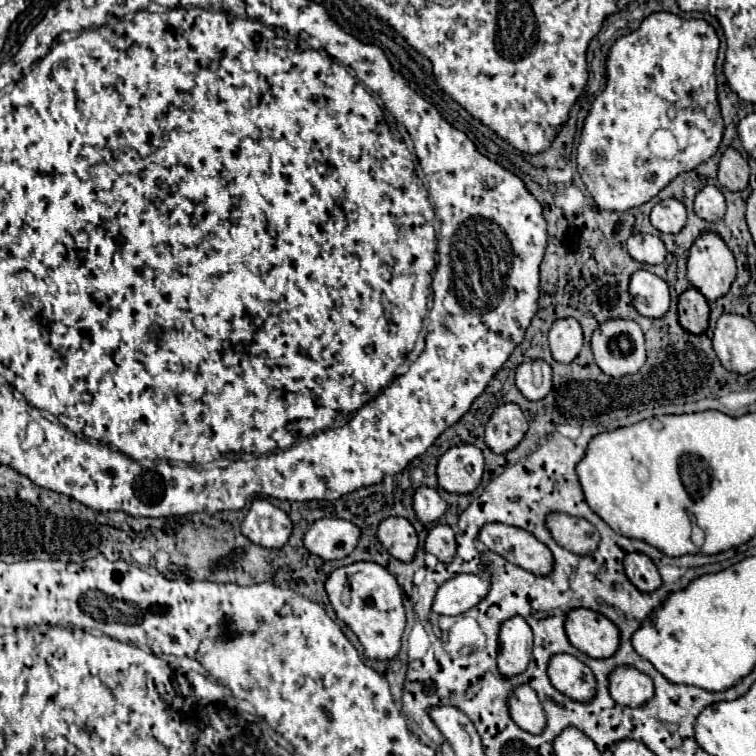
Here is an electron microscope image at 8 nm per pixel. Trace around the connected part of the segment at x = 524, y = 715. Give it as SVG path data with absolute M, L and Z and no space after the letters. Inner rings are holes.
M520 684L508 698L510 718L526 732L540 734L546 726L546 716L536 692L528 684Z

